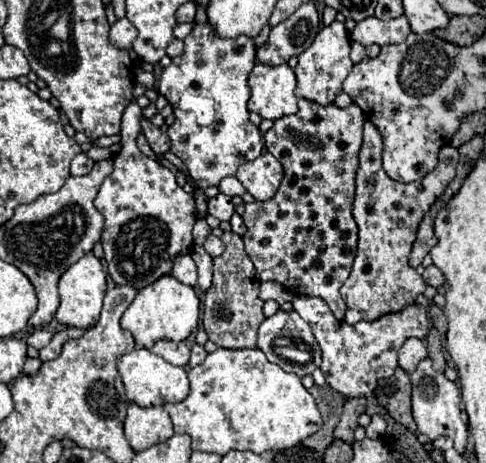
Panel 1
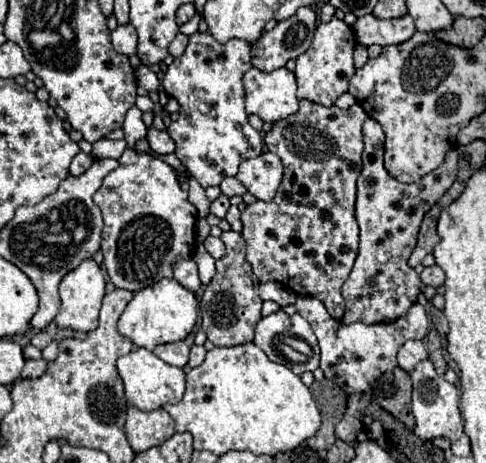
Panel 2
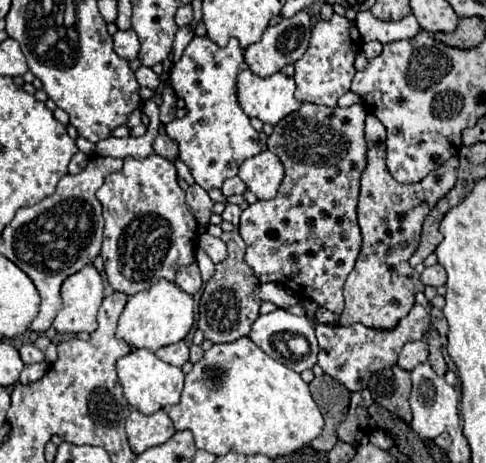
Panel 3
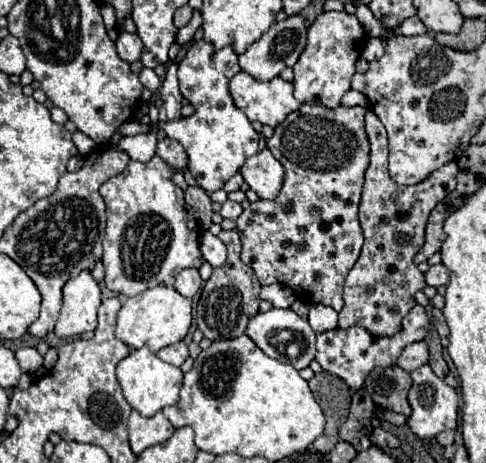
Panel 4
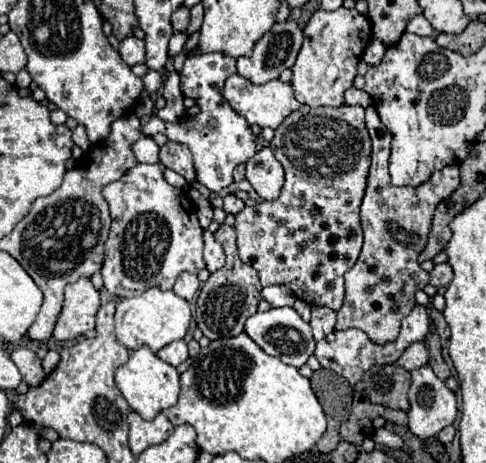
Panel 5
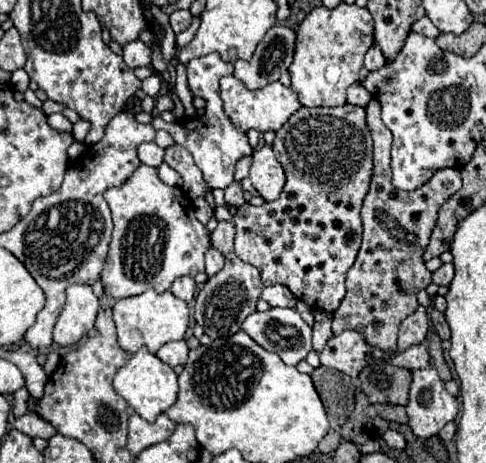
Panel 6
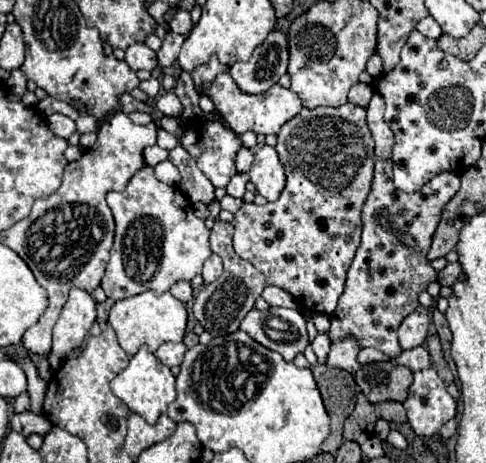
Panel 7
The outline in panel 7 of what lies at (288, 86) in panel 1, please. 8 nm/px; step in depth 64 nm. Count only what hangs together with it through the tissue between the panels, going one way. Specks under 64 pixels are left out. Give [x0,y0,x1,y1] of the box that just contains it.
[204,72,302,136]

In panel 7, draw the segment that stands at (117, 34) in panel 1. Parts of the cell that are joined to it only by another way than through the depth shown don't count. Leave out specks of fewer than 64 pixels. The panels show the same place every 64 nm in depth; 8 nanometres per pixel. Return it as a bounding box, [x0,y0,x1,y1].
[126,44,158,72]

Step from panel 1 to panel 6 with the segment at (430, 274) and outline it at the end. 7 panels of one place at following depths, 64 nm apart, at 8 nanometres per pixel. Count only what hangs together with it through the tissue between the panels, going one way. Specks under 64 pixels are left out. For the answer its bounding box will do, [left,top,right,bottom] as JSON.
[432,264,454,286]

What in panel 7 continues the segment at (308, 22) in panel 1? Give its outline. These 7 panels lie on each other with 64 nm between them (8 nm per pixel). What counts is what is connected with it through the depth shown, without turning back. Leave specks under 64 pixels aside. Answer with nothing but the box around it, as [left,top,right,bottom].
[230,30,288,94]

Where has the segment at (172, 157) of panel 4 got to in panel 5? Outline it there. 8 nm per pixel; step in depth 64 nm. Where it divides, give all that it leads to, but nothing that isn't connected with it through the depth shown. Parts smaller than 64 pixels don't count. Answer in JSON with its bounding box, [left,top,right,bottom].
[160,142,196,184]

